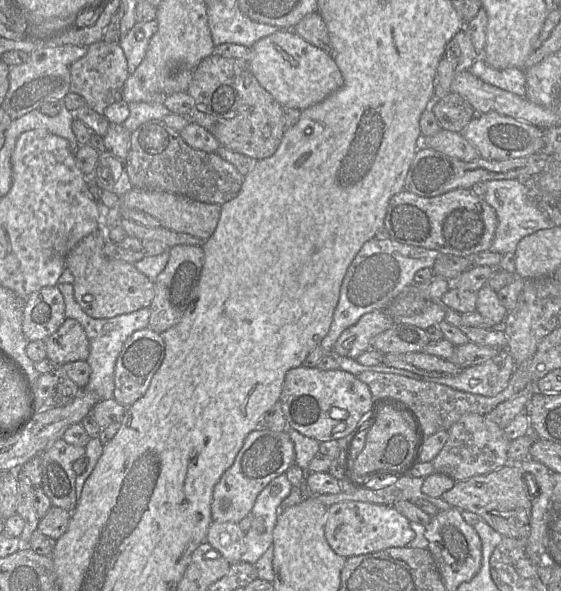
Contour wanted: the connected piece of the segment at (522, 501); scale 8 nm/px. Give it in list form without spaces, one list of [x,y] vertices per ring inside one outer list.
[[[520,463],[505,464],[505,466],[490,473],[457,481],[450,490],[442,494],[441,499],[461,511],[469,511],[480,515],[488,525],[503,537],[527,540],[531,529],[531,506],[532,497],[535,497],[535,481],[533,481],[532,474],[524,475],[524,473],[529,472],[524,472],[520,467]]]

